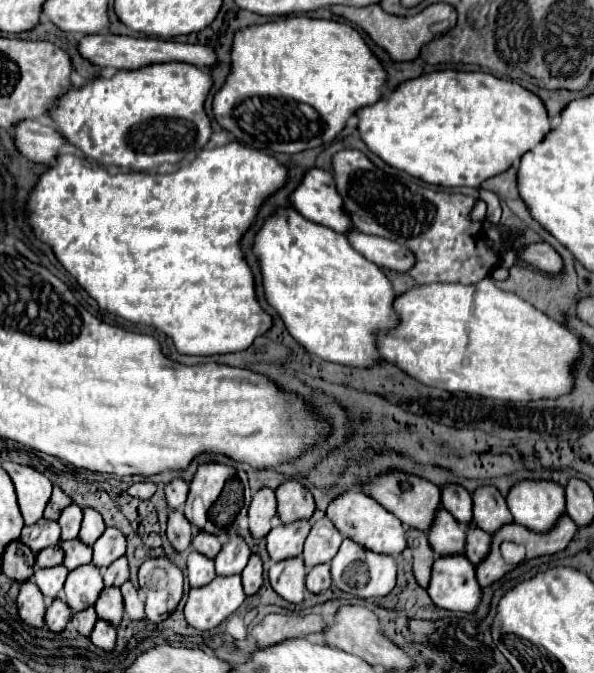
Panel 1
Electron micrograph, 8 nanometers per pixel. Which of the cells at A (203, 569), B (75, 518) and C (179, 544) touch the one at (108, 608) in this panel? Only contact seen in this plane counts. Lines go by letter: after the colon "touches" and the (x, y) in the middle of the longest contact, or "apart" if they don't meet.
A: apart
B: apart
C: apart

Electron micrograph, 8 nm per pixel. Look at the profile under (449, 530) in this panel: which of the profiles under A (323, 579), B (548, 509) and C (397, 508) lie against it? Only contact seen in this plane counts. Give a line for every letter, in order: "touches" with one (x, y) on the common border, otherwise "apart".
A: apart
B: apart
C: touches (434, 519)

